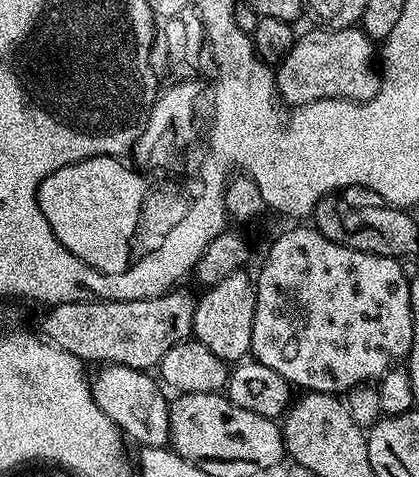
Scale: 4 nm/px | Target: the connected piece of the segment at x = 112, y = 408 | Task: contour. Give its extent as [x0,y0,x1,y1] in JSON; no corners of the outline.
[90,363,170,448]

